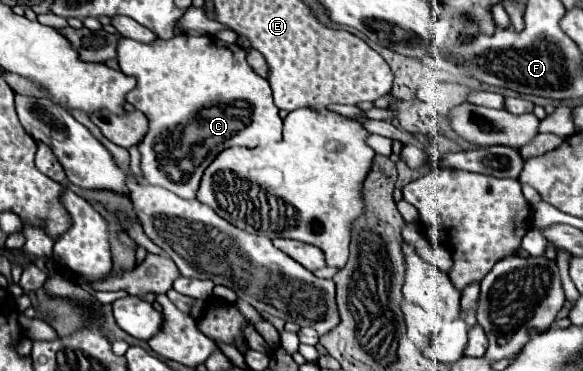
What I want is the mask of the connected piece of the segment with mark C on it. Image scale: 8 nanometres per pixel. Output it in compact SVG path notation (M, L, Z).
M176 35L168 41L162 41L162 39L156 39L154 43L138 43L138 41L130 41L130 39L122 39L120 45L118 45L118 63L120 63L120 71L126 73L126 75L132 75L136 77L136 87L126 95L128 103L132 103L136 109L140 109L142 113L146 113L148 121L150 121L150 127L148 127L148 133L144 135L142 139L142 145L138 147L140 149L140 155L142 155L142 173L144 173L144 179L150 183L150 185L160 185L160 187L166 187L168 191L184 197L184 199L194 199L196 197L196 191L198 191L198 183L200 183L200 177L204 173L204 169L212 163L212 159L228 149L228 147L234 147L234 145L242 145L242 147L256 147L262 139L280 139L280 131L282 131L282 119L278 115L278 107L274 105L274 99L272 99L272 91L270 91L270 85L266 83L264 77L260 77L246 61L246 51L240 47L240 45L228 45L228 43L222 43L218 41L216 37L208 37L208 35L200 35L200 37L190 37L190 35Z

